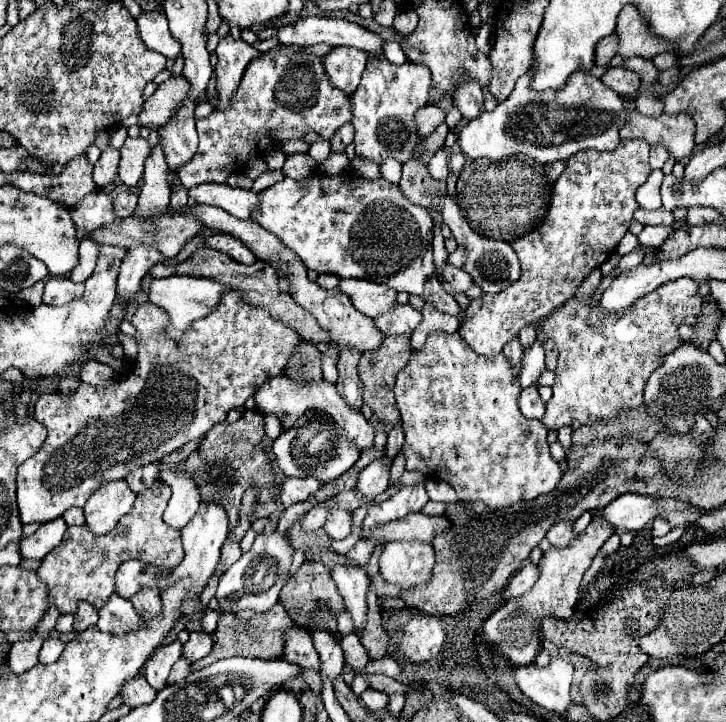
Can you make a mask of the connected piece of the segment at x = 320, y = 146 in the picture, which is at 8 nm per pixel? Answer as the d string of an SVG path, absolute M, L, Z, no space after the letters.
M317 139L315 143L311 143L311 149L309 149L309 155L317 161L317 163L323 163L327 159L327 155L331 153L331 147L329 147L329 141L325 139Z

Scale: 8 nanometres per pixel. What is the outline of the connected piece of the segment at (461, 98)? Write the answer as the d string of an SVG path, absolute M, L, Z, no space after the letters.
M463 81L457 87L457 93L455 93L453 101L455 101L455 105L461 111L465 121L471 121L471 119L475 119L477 115L481 115L485 111L483 91L477 83L471 83L471 81Z

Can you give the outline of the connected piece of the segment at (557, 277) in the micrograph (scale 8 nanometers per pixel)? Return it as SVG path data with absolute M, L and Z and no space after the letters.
M643 139L619 141L615 151L603 151L603 153L579 151L579 155L573 155L551 189L549 207L543 221L531 231L531 235L523 235L511 241L511 247L521 261L521 277L515 283L511 283L503 293L497 295L483 293L481 297L471 299L469 307L465 309L465 317L459 325L459 335L463 337L463 341L479 355L485 357L499 355L503 345L511 337L517 337L523 325L545 319L549 313L553 313L553 309L569 301L575 295L577 287L585 281L585 277L589 277L593 269L601 267L615 253L615 247L629 231L633 213L639 209L635 193L647 181L649 173L651 173L649 145L643 143Z

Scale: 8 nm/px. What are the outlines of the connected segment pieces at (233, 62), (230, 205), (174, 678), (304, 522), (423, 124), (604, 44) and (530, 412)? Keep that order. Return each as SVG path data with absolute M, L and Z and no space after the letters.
M231 35L223 37L215 49L219 63L215 65L217 75L217 91L219 91L219 109L225 107L225 103L231 99L235 87L239 87L239 81L243 77L245 67L253 57L259 55L251 45L245 41L235 41Z
M207 183L193 187L189 189L189 197L195 203L221 207L237 219L253 219L253 209L261 203L259 193L247 189L233 189L225 183Z
M181 657L175 665L173 665L173 669L171 669L171 675L169 675L169 681L171 683L179 683L179 681L183 681L187 675L189 675L189 661L185 659L185 657Z
M313 507L303 519L301 519L301 529L305 533L311 533L311 531L317 531L323 527L325 523L325 517L327 517L327 509L319 509L319 507Z
M425 105L415 113L415 127L421 139L429 137L445 119L445 113L437 105Z
M609 35L609 37L601 39L595 47L595 65L607 67L613 55L615 55L615 35Z
M535 385L521 391L519 409L521 409L521 413L523 413L527 419L541 419L541 417L543 417L543 413L545 413L545 403L541 401L539 391L537 391Z

